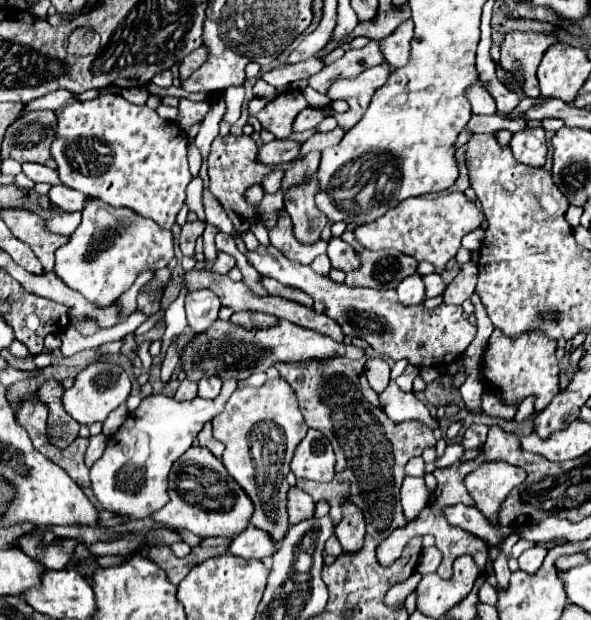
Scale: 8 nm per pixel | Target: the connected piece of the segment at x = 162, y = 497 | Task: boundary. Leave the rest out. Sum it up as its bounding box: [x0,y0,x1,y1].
[91,378,237,519]

